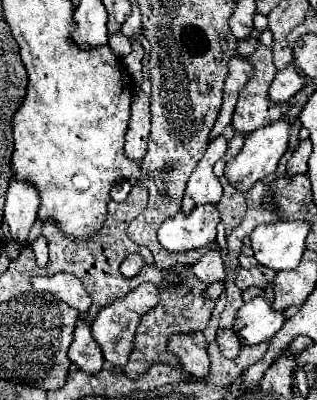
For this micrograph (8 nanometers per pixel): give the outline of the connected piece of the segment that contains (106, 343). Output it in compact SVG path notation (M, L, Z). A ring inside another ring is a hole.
M143 283L135 290L128 292L122 300L116 300L110 306L104 306L98 312L98 318L92 324L92 336L96 340L96 344L100 346L104 360L108 366L112 368L122 368L128 362L128 356L132 352L132 340L134 340L134 332L140 322L140 317L154 308L160 302L157 288L151 283Z

